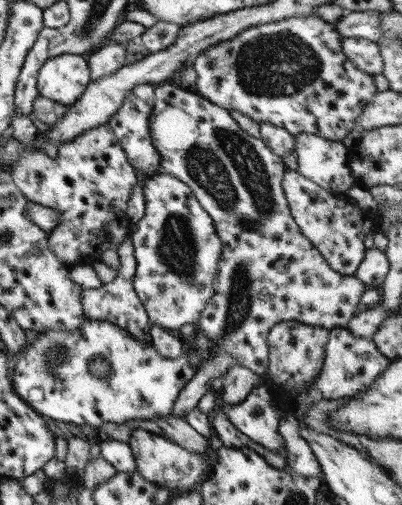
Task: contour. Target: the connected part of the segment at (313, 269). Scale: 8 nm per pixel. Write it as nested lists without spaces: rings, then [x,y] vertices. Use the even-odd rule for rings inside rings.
[[[171,82],[154,86],[150,109],[149,135],[165,173],[189,187],[193,197],[213,220],[222,248],[216,264],[216,292],[201,310],[195,325],[213,343],[210,357],[197,365],[192,378],[181,388],[170,415],[183,418],[208,391],[211,379],[217,379],[231,366],[243,366],[253,373],[264,373],[268,364],[268,331],[277,322],[293,320],[330,330],[345,327],[354,316],[361,294],[368,288],[355,276],[341,275],[327,266],[321,254],[305,239],[293,221],[282,192],[282,159],[260,138],[243,132],[229,113],[213,105],[193,90],[182,89]]]

